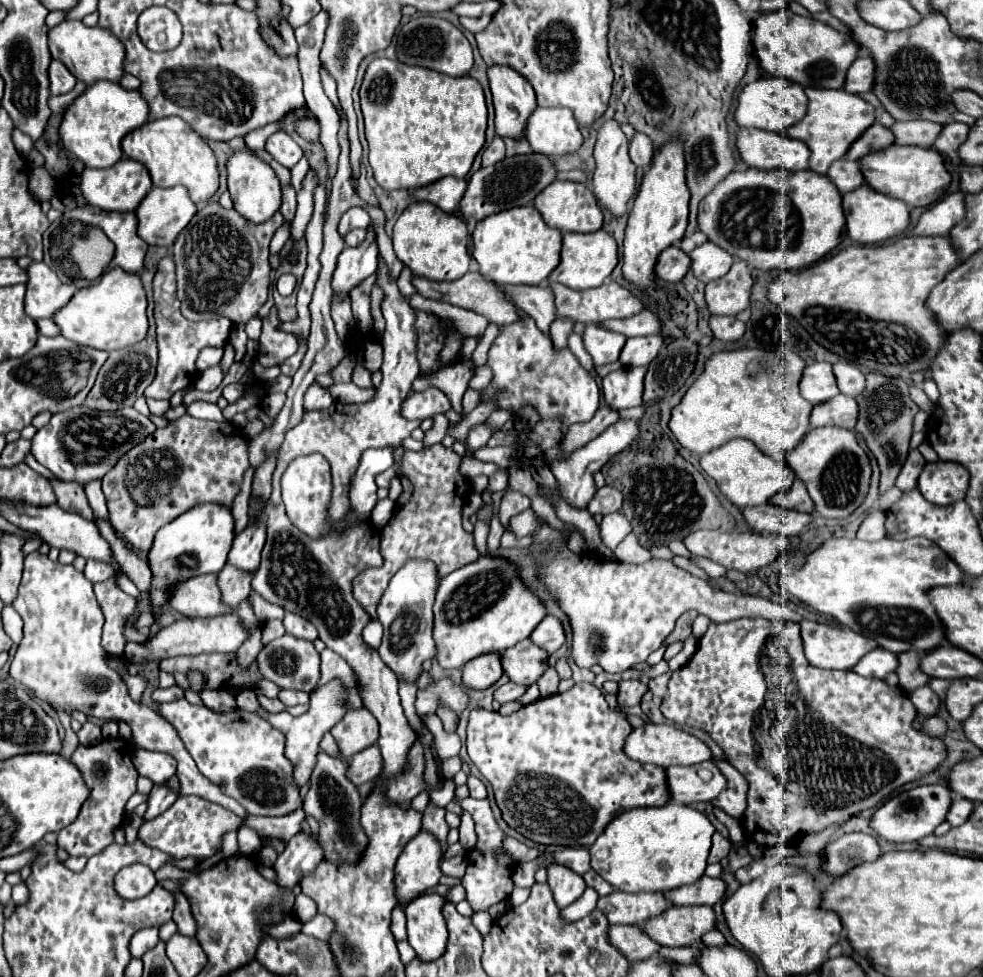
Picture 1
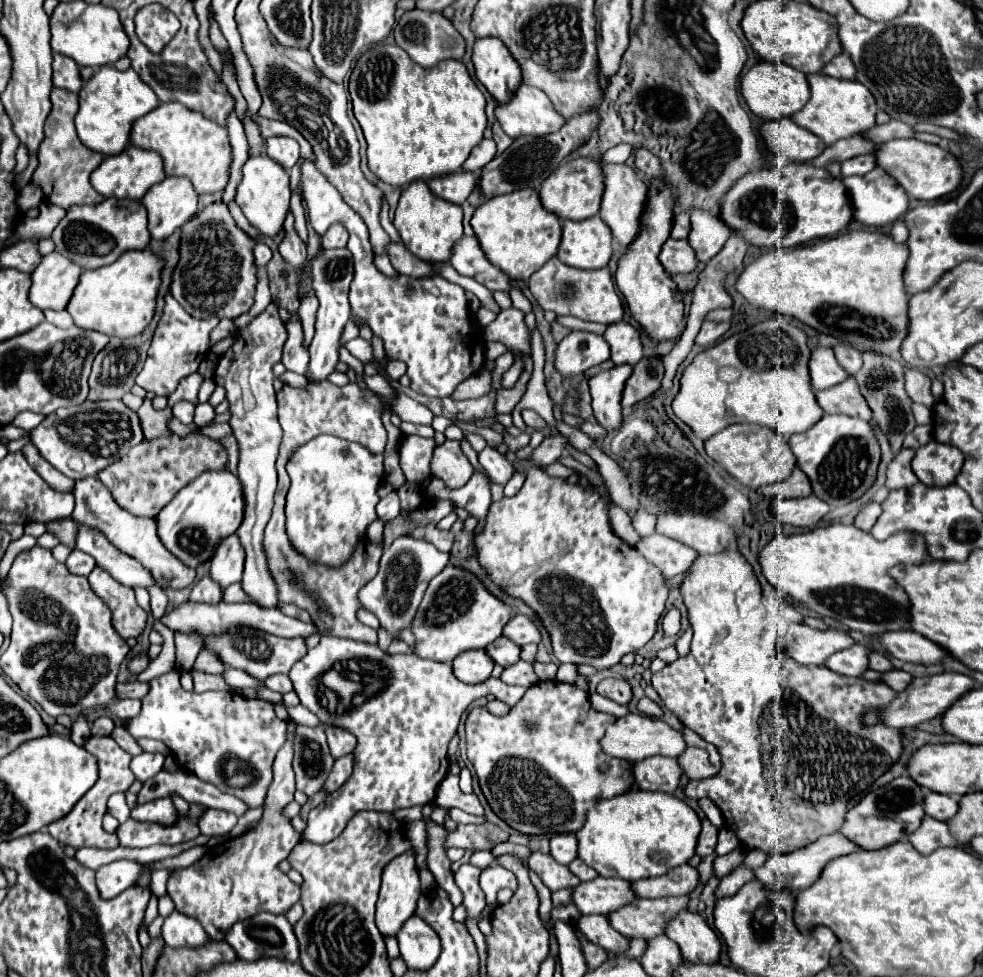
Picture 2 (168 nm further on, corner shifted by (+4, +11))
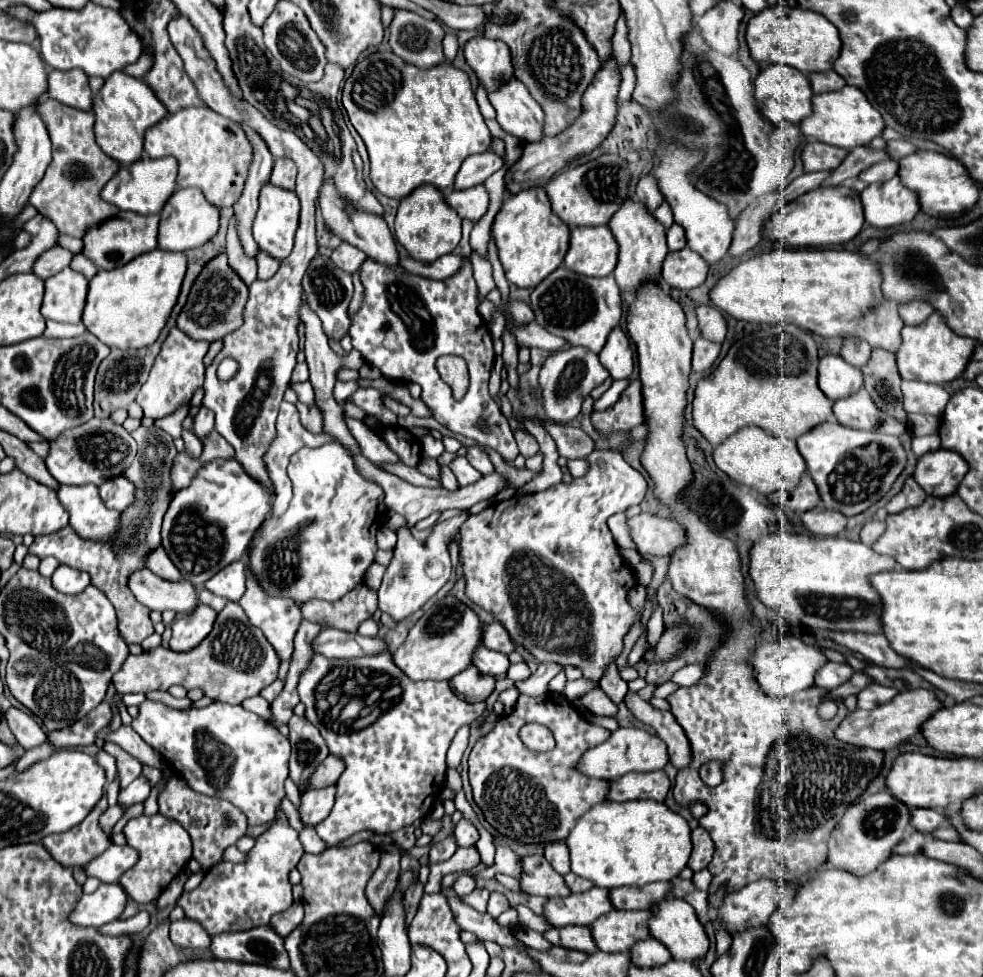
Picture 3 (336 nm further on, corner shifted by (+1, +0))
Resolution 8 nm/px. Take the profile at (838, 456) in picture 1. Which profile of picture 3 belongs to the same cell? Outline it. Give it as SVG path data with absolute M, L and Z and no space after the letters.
M836 421L814 427L796 443L806 461L808 473L818 487L822 503L846 517L858 515L882 499L906 467L906 451L898 437L844 427Z

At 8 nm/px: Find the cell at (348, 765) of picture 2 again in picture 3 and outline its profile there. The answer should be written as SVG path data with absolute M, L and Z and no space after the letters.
M326 787L324 791L306 791L300 797L298 813L304 827L314 827L322 819L326 819L334 803L334 793L336 793L336 787Z

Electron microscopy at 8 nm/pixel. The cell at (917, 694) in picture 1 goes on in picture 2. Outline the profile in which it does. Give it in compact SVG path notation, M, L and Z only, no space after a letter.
M893 670L893 672L887 672L887 674L883 674L883 682L885 684L889 684L893 690L897 690L897 692L901 692L901 690L905 690L909 684L911 684L911 674L909 672L905 672L905 670Z

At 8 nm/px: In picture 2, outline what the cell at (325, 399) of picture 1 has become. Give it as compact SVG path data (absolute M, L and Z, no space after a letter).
M347 248L327 250L321 258L313 260L313 288L319 298L319 312L317 312L317 322L315 322L315 338L309 346L311 360L305 372L305 378L309 382L325 380L335 370L339 336L341 336L345 322L351 318L351 304L347 298L351 280L353 280L353 256Z

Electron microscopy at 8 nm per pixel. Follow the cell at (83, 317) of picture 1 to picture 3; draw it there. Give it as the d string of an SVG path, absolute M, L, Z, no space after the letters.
M156 249L136 257L124 267L98 271L96 277L90 281L82 323L108 347L142 349L152 345L164 329L172 307L178 301L186 265L186 253Z

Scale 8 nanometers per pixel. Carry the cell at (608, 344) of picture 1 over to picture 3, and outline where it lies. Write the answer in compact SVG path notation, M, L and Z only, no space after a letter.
M570 347L566 351L558 351L546 359L546 363L540 369L538 387L540 387L540 403L544 409L544 415L536 417L536 425L566 425L574 421L580 413L582 401L590 395L590 391L598 385L602 385L608 379L608 371L598 361L598 355L592 355L590 351L584 351L584 347Z

